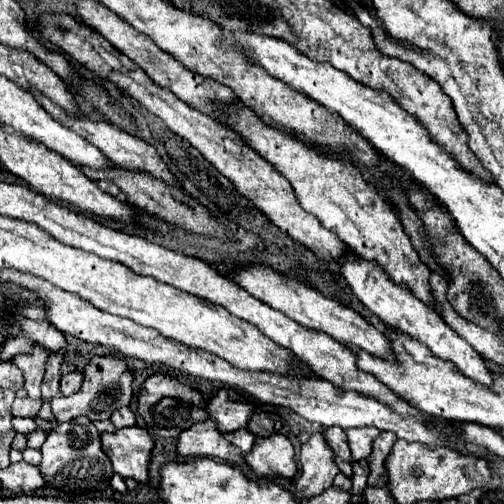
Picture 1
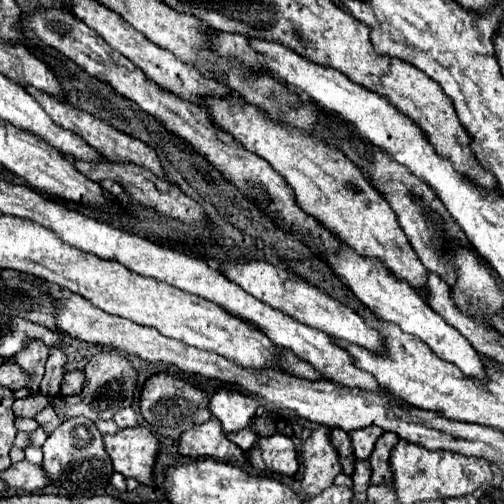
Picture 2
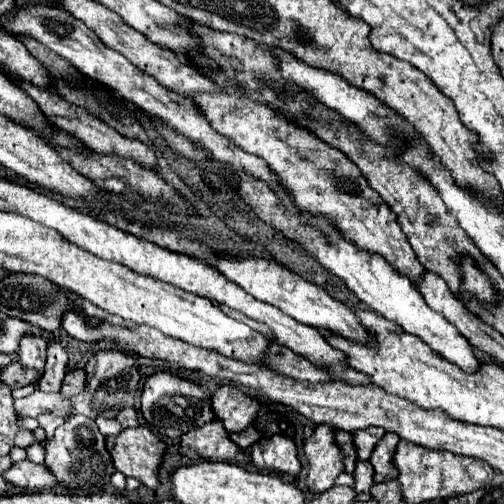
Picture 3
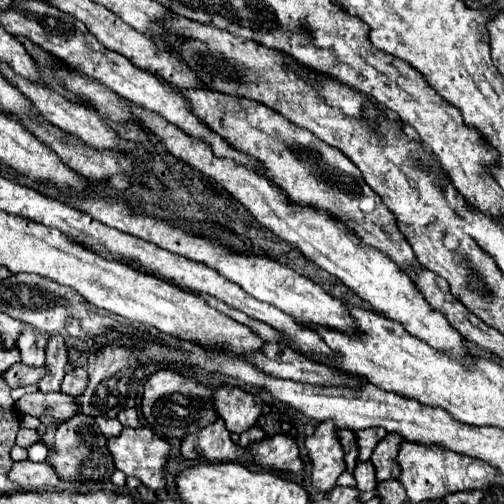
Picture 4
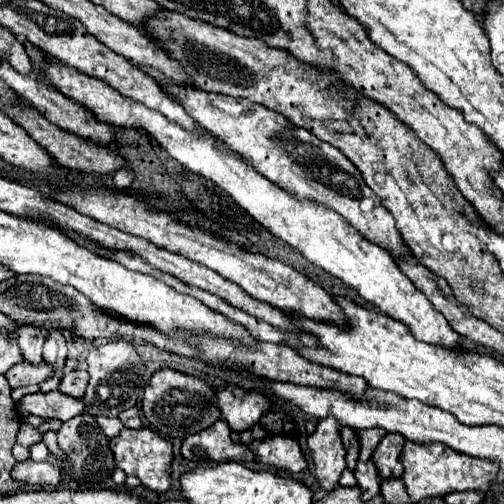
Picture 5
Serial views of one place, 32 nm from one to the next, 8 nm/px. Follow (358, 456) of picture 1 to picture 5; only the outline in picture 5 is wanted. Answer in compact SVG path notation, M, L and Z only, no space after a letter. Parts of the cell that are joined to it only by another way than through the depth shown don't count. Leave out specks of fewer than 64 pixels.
M368 428L368 430L362 430L360 432L360 460L370 460L376 444L386 436L386 430L384 428Z

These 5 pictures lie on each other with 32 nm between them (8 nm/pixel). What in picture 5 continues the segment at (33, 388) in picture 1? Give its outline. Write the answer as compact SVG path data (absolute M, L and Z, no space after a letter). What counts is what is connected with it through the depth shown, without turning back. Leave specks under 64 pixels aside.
M20 326L16 330L18 334L18 344L24 352L26 362L30 364L40 364L42 362L42 344L44 344L44 330L36 328L36 326Z

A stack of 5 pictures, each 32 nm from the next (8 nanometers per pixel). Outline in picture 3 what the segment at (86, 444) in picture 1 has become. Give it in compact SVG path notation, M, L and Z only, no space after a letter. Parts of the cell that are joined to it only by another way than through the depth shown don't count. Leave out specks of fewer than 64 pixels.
M70 416L62 426L56 428L56 434L46 444L46 466L52 470L56 480L60 482L54 492L68 494L94 494L104 492L110 484L110 476L114 474L112 458L106 450L106 438L100 434L94 420L86 416Z

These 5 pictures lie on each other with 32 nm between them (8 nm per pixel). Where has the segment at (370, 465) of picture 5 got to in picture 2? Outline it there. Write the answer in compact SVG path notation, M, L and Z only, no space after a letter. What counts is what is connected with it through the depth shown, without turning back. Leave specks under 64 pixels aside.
M368 460L354 464L354 474L352 474L354 486L352 486L352 490L354 490L356 498L360 498L360 500L366 500L366 490L370 486L370 474L372 474L372 468L370 468Z

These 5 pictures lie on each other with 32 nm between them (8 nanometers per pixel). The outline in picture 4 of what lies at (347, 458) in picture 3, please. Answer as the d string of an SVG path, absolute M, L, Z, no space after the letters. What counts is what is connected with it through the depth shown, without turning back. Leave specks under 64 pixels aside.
M338 430L338 438L344 446L344 452L346 452L346 468L348 472L354 472L356 468L356 462L358 462L358 444L356 444L356 434L352 430Z

